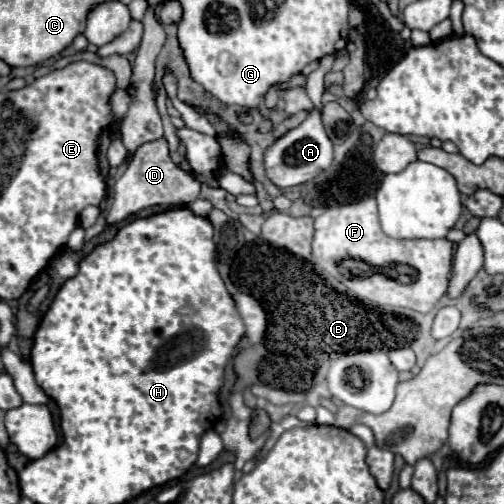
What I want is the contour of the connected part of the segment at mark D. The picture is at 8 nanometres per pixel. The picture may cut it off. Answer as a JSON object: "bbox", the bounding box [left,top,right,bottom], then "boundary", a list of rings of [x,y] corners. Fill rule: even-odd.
{"bbox":[105,139,201,225],"boundary":[[[157,139],[157,141],[141,145],[135,151],[135,157],[131,159],[127,171],[115,183],[113,205],[107,211],[105,219],[107,219],[107,225],[115,225],[115,223],[127,219],[129,215],[135,215],[147,207],[155,207],[155,205],[159,205],[159,207],[181,207],[181,205],[195,201],[199,197],[199,191],[201,191],[201,183],[197,183],[189,173],[181,171],[169,157],[167,141]]]}

